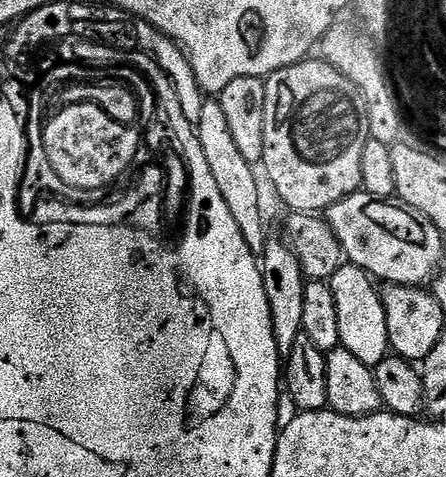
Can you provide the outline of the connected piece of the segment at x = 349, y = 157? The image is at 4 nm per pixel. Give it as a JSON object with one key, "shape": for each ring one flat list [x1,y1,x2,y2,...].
{"shape":[[307,59,298,61,292,67,284,67,271,73,265,78,268,100,264,102,264,155,262,156,261,168,266,169,266,177,274,184,278,197,287,206,287,210,295,213,317,213,330,209,340,199,359,192,362,189,362,176,360,175,360,159,364,156,364,147,370,142,370,128,368,127,368,115,366,114,366,101,362,98,361,91,336,67,332,67,327,61,321,59]]}

